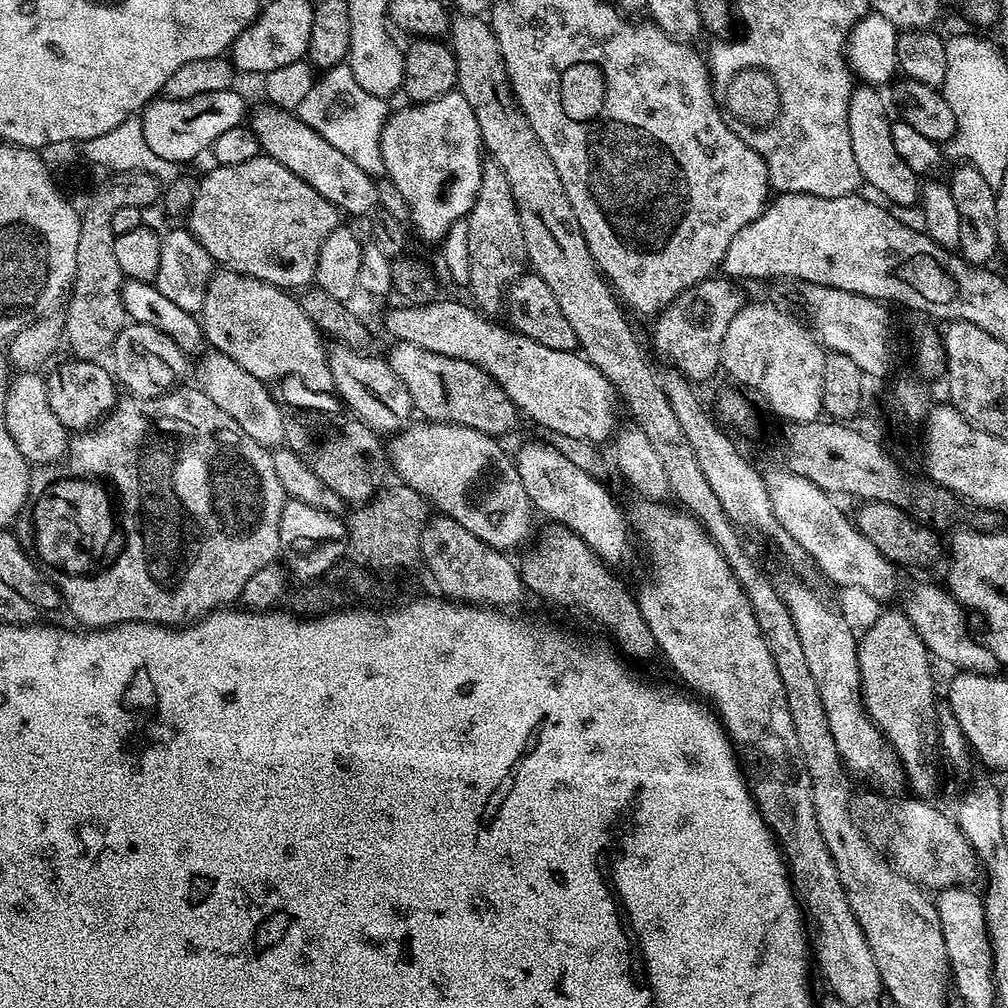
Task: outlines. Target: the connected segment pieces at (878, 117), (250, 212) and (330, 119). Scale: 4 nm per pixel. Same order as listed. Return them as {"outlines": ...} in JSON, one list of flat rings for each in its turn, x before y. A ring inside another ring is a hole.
{"outlines":[[[867,84,857,85,853,89,850,106,847,107,847,126,850,129,854,160,858,163,861,179,882,194,885,201,890,200,898,206,915,207,919,203,922,182,919,173,900,158,893,146,892,117,890,118,879,92,879,89]],[[263,154,250,158,250,162,242,162,238,166,221,164,213,167,213,169,213,172,204,181,201,179,197,183,196,196,193,198,191,208,186,213,186,227,188,231,206,249,210,254,210,258,221,269,228,269,240,275,246,275,251,280,260,279,264,283,270,283,285,290,307,289,316,279,316,267,318,266,318,258,320,257,324,240,341,223,340,219,342,219,342,216,338,209,329,200,322,198,322,194,318,194,318,190,314,190,314,186,306,186,306,182,302,182,302,178,298,178,298,174,286,170,286,166,274,162,274,158]],[[347,63,335,65,323,73,324,76,313,83,310,94,302,98,298,109,300,120,310,126,330,146,335,146,350,158,350,162,362,166,366,174,373,178,380,178,385,175,384,163,382,162,382,130,388,121,390,108,387,108,385,97,375,96,362,86,358,86,358,78,348,69]]]}

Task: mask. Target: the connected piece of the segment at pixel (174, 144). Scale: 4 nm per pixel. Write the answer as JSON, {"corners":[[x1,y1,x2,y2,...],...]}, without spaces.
{"corners":[[232,88,214,90,214,94,198,94,185,100,149,100,140,116,142,134,146,134,146,146,150,146,158,158,166,158,166,162,181,166,187,165,187,160,207,153,218,134,226,134,226,130,241,127,245,120,244,100]]}

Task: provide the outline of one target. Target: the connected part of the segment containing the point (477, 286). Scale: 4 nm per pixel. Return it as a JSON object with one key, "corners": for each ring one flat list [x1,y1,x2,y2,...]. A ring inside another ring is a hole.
{"corners":[[491,158,484,161,482,182,478,186,478,198,474,198,474,206,468,211,466,219,470,226,470,278,467,287,472,288,474,295,480,296,479,307,485,313,492,314,499,304,501,307,513,283,525,275,528,251,522,238,522,222,518,218,514,194,510,194,510,182,506,182,506,174,502,172,502,166,496,164,496,161]]}

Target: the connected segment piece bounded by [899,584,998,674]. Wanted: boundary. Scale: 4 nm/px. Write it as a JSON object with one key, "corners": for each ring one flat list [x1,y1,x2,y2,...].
{"corners":[[912,584,901,590,899,607,908,615,914,630,918,630,922,642,937,661,945,660,946,663,953,664,953,669,956,670,995,673,998,663,988,645,979,639,976,641,968,633,965,609,951,592,940,588,935,588,932,584]]}

